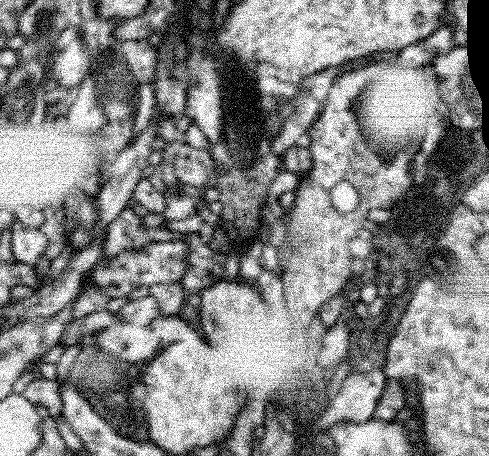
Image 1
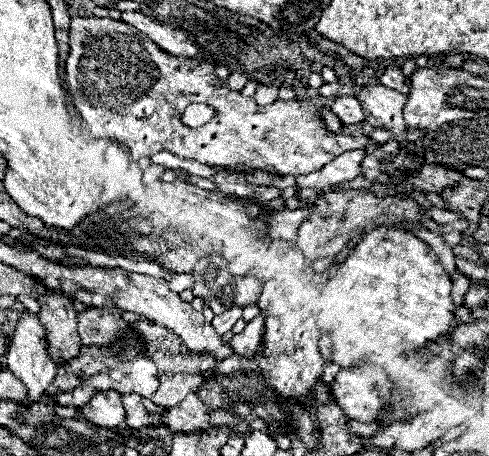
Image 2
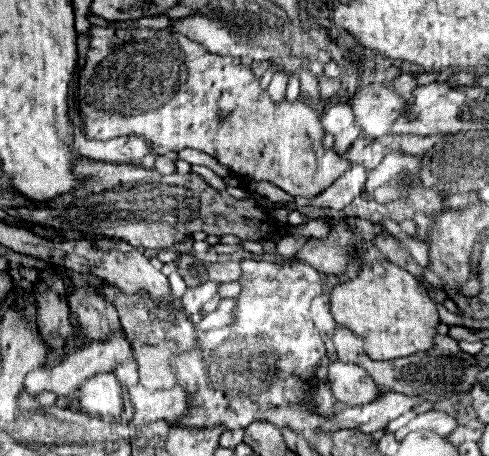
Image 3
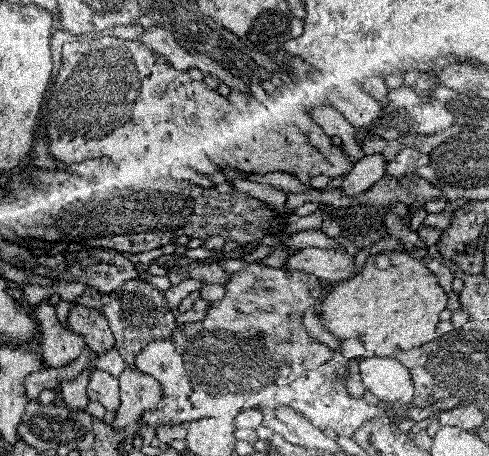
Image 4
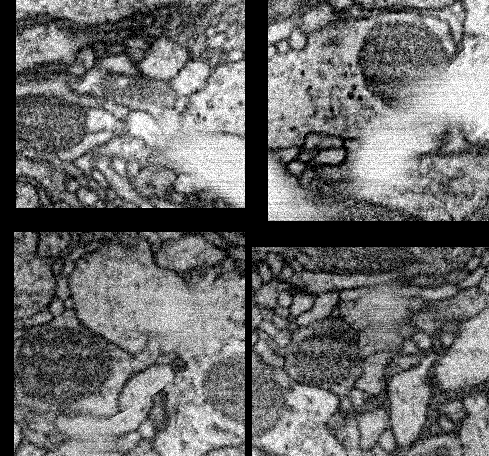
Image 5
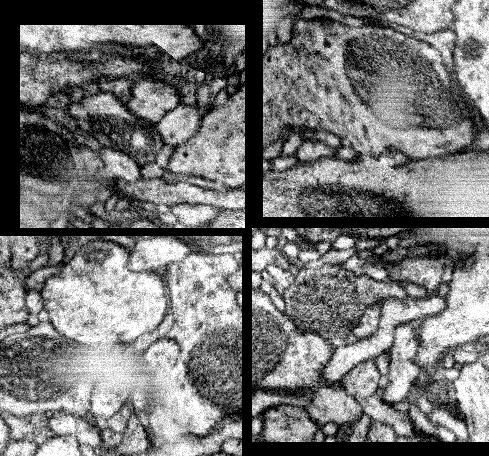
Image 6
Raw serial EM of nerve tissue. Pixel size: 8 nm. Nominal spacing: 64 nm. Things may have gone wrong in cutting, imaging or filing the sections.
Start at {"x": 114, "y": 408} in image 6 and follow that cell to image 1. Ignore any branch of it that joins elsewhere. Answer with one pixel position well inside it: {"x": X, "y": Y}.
{"x": 134, "y": 338}

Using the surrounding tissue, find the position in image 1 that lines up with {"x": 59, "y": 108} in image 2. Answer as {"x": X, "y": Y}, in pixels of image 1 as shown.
{"x": 348, "y": 48}

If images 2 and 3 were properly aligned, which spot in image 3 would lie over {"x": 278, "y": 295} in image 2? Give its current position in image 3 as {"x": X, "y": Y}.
{"x": 260, "y": 278}

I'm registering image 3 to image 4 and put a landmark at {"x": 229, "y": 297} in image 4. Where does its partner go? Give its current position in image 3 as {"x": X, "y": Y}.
{"x": 245, "y": 295}

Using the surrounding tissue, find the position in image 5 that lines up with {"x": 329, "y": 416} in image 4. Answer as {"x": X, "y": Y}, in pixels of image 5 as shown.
{"x": 184, "y": 448}

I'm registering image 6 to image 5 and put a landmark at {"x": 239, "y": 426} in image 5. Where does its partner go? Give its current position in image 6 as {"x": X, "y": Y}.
{"x": 214, "y": 409}

